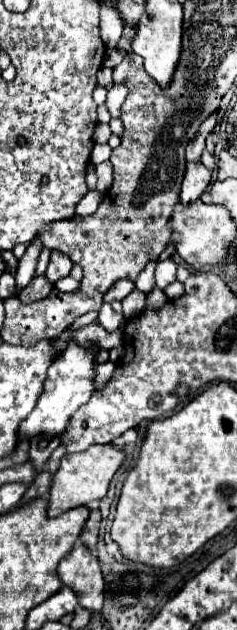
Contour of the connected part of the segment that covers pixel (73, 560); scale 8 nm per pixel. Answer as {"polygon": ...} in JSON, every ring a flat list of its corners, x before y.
{"polygon":[[75,545,71,553,61,559,57,567,63,585,73,589,81,607,91,613,101,611,104,603,105,582,101,575,99,561,93,551,83,545]]}

